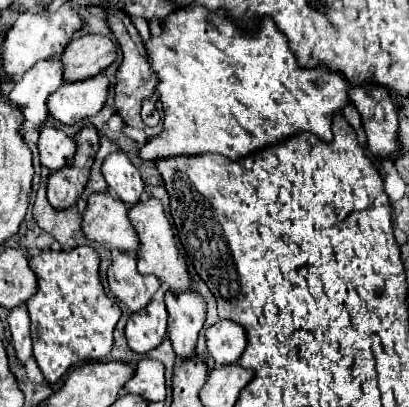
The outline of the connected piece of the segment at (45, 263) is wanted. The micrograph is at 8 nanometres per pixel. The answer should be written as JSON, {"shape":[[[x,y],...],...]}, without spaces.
{"shape":[[[78,246],[72,250],[42,250],[38,256],[30,258],[30,268],[38,278],[38,290],[28,298],[26,308],[32,322],[32,352],[34,360],[40,366],[46,382],[54,384],[70,366],[82,360],[102,360],[112,350],[112,330],[120,320],[118,302],[108,298],[98,276],[98,254],[94,248]]]}

